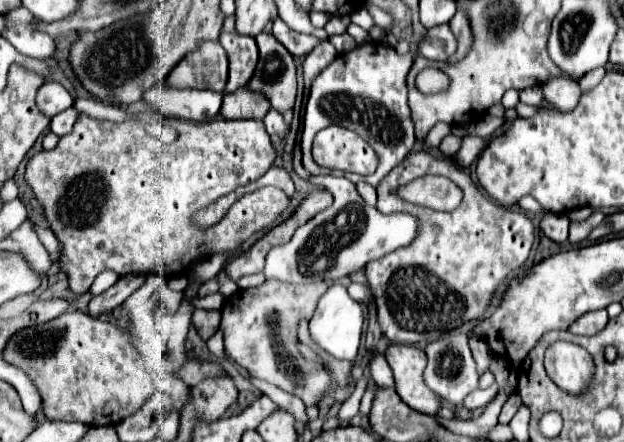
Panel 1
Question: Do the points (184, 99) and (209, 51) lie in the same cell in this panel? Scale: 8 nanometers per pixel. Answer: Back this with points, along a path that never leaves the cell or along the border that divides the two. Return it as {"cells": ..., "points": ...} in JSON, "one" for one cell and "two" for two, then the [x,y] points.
{"cells":"two","points":[[162,82],[166,83],[166,86],[169,86],[173,89],[210,89],[217,90],[218,92],[223,92]]}

